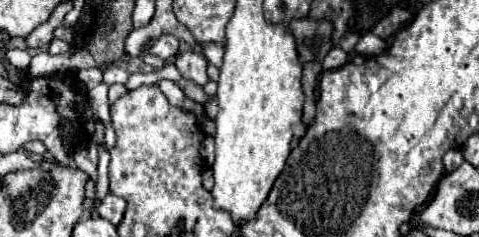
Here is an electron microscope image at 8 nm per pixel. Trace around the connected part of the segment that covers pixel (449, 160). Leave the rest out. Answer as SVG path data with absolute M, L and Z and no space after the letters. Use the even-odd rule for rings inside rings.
M449 150L445 156L443 156L443 164L447 170L455 170L459 164L463 162L463 156L459 150Z

